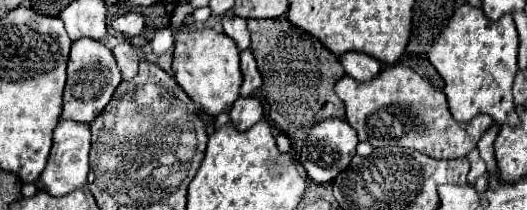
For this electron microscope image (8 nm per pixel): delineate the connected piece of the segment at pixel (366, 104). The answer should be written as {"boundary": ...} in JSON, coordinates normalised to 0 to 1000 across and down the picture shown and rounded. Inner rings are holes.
{"boundary":[[[763,305],[729,314],[721,352],[698,390],[676,390],[672,371],[653,362],[638,390],[634,438],[653,486],[657,571],[676,619],[683,676],[702,676],[710,705],[786,705],[797,733],[808,733],[827,762],[858,762],[884,743],[892,714],[903,705],[911,648],[937,581],[922,543],[896,562],[896,619],[892,590],[865,581],[850,524],[846,457],[835,429],[820,419],[808,371],[793,362],[786,333]]]}

